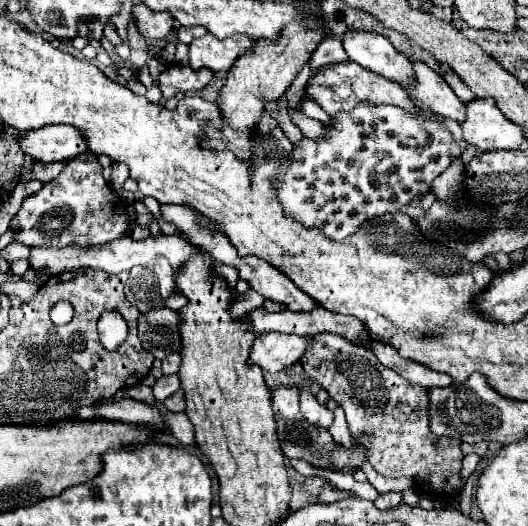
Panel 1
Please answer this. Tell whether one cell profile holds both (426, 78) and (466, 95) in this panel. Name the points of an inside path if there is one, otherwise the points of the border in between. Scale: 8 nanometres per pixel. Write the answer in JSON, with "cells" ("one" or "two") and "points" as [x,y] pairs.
{"cells":"two","points":[[442,75],[449,84],[449,87],[457,94],[457,97],[466,104]]}

